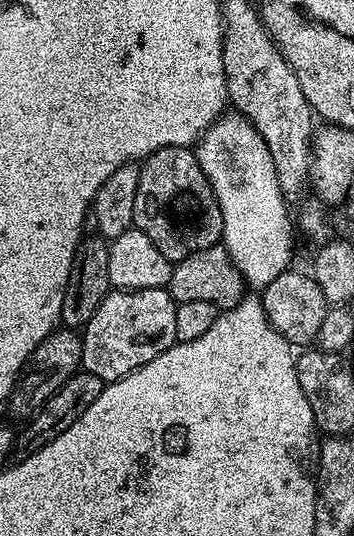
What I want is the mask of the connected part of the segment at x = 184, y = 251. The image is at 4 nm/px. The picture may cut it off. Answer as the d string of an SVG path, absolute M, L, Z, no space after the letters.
M188 146L161 147L142 158L138 171L137 195L133 203L134 228L149 235L153 247L157 247L161 255L174 263L220 244L223 226L216 220L215 196L205 171L201 171L194 152Z

